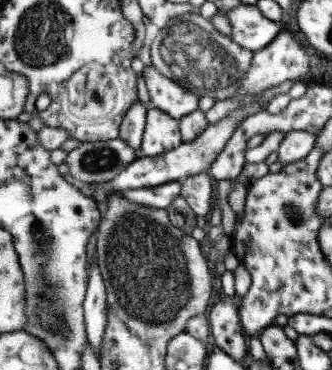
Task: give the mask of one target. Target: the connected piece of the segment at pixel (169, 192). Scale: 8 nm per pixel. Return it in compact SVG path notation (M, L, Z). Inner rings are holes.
M172 181L150 188L129 190L124 196L133 203L152 207L155 209L165 209L181 196L182 182Z

